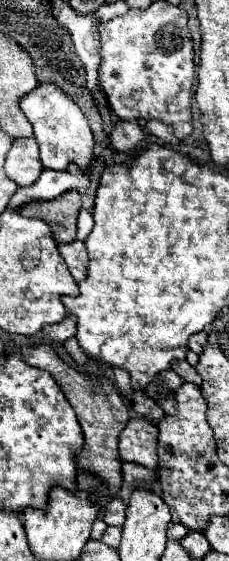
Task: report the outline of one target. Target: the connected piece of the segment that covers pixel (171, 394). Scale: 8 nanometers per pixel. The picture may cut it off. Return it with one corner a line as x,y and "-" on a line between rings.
170,369
170,371
162,371
160,375
156,375
156,379
152,379
152,383
144,389
144,393
154,399
166,415
174,415
176,413
176,391
178,387
182,387
184,381

